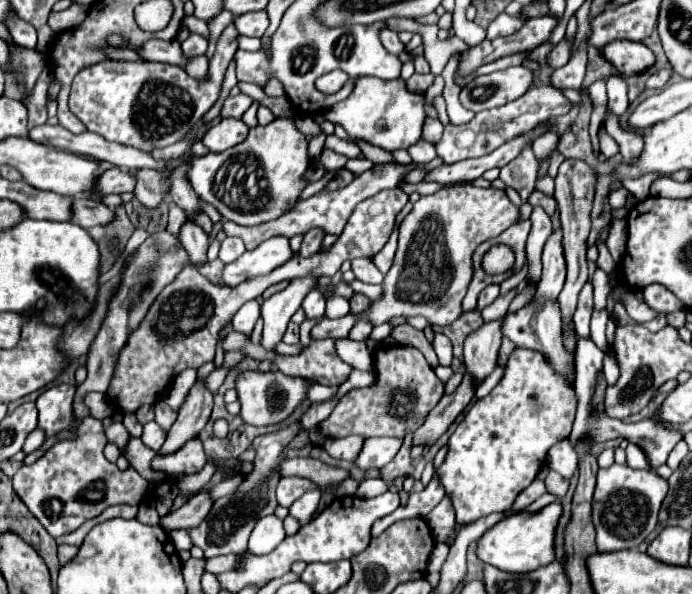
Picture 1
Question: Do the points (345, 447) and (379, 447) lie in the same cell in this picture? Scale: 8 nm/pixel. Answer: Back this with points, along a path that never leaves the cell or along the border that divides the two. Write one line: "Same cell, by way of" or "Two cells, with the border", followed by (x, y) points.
Two cells, with the border (362, 470), (355, 464), (355, 458), (358, 456), (359, 450), (361, 450), (366, 439)

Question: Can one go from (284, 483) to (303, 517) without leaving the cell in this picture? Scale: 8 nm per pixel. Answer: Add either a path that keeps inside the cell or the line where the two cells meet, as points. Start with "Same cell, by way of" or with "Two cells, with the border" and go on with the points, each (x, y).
Two cells, with the border (289, 509), (293, 505), (293, 502), (295, 502), (295, 500), (298, 500), (303, 494), (306, 494), (308, 491), (322, 491)

